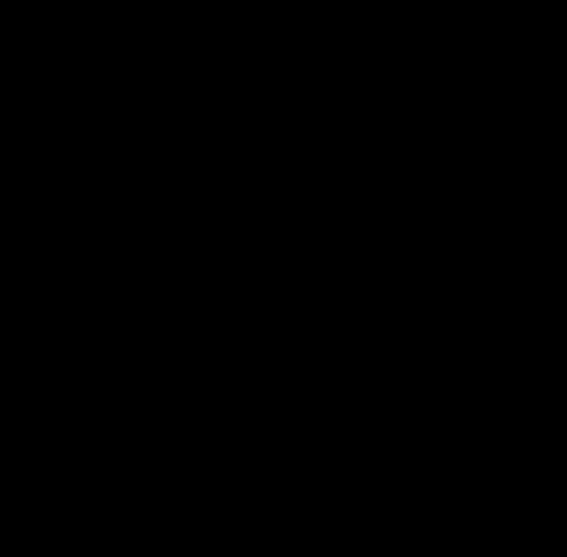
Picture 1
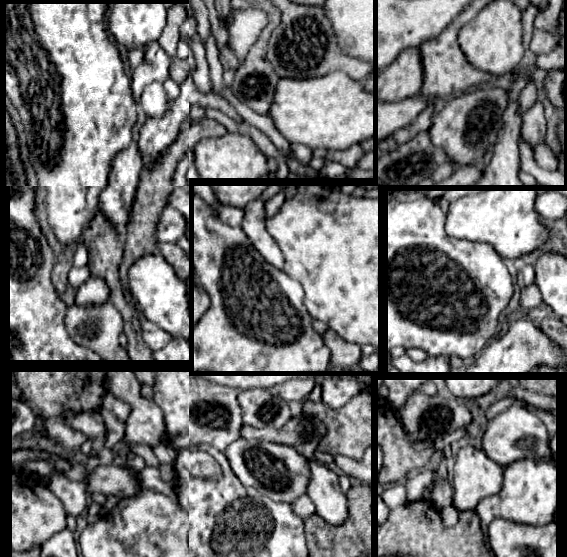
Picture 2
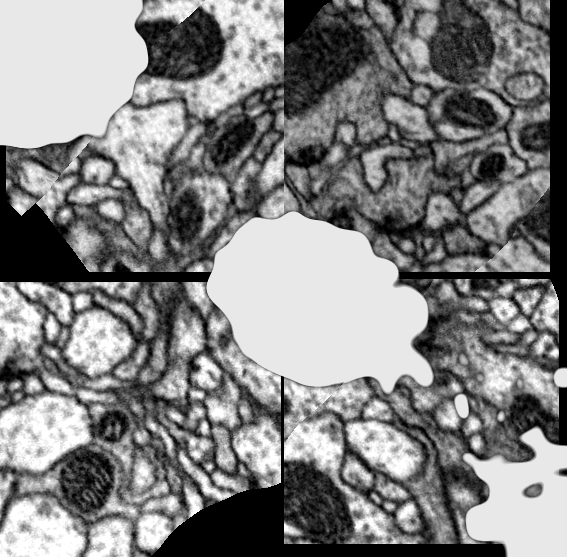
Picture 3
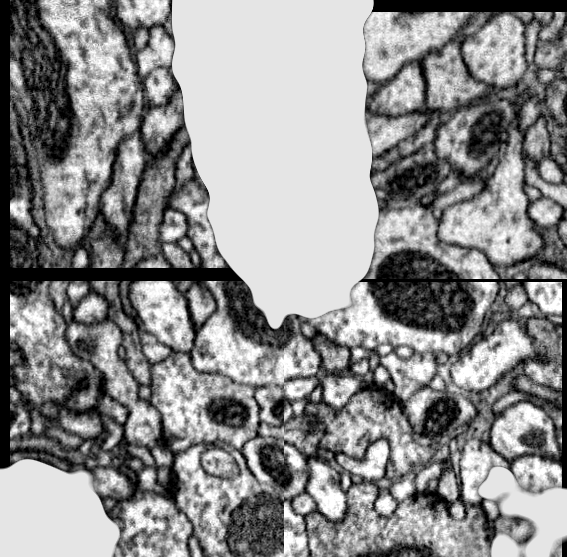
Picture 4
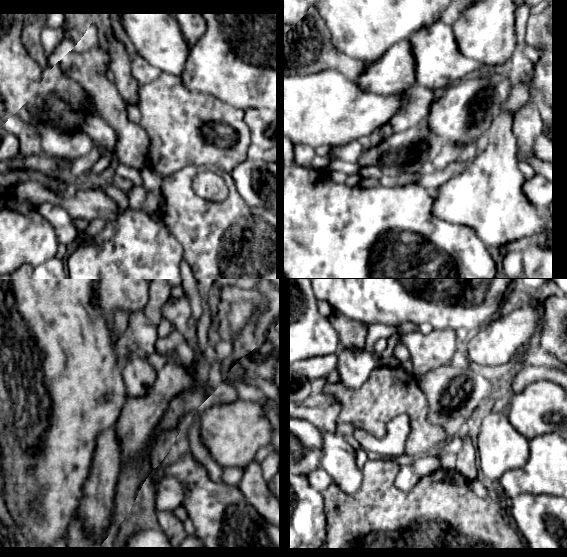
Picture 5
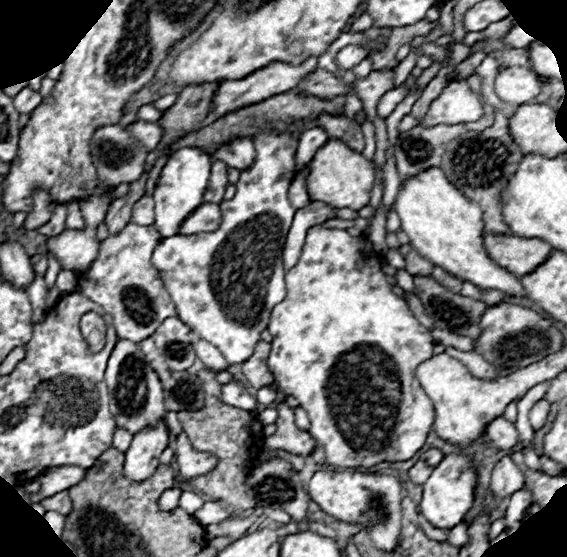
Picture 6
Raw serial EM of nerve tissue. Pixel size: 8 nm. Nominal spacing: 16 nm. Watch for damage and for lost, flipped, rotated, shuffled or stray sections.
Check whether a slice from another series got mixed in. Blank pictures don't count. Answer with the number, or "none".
none

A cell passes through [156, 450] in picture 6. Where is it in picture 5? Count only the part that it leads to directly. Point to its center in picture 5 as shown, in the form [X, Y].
[339, 458]

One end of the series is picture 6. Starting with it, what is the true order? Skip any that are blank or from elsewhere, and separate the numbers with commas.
6, 2, 4, 3, 5

